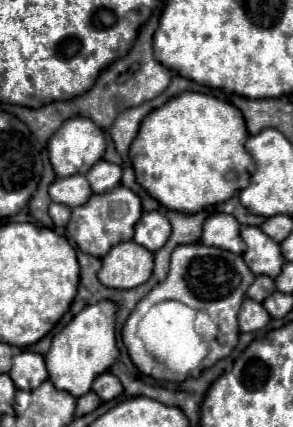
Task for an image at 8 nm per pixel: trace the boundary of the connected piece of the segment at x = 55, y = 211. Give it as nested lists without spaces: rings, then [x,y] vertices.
[[[51,203],[51,207],[49,207],[49,215],[51,215],[55,227],[65,227],[67,221],[69,221],[71,209],[69,209],[67,205],[61,205],[61,203]]]

